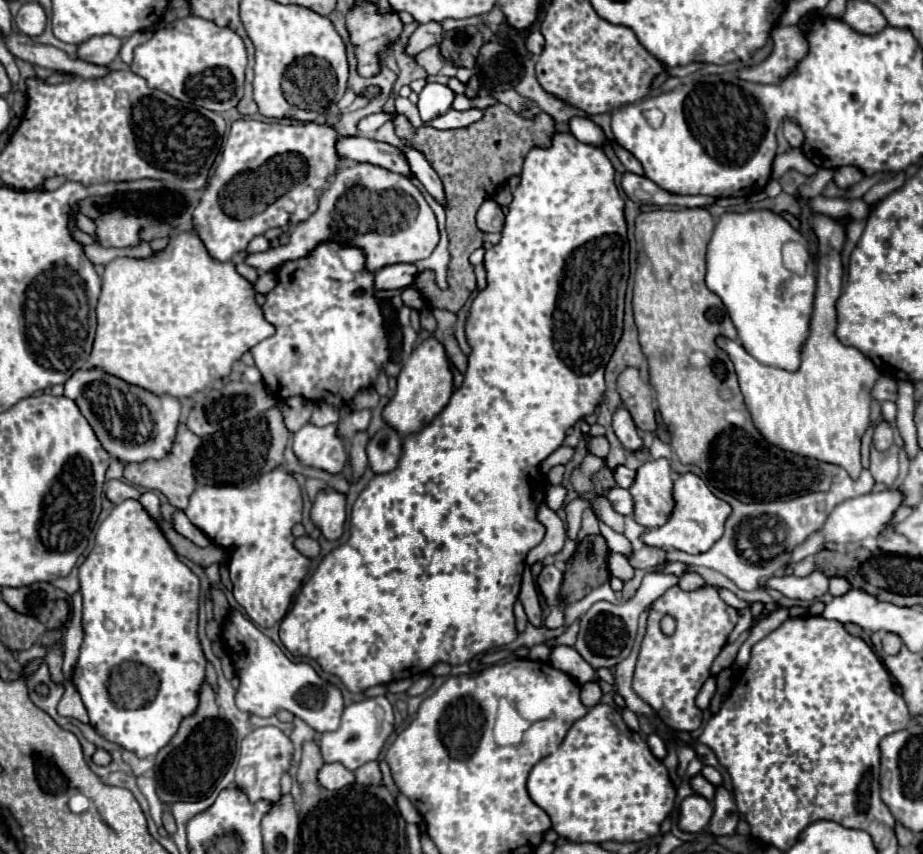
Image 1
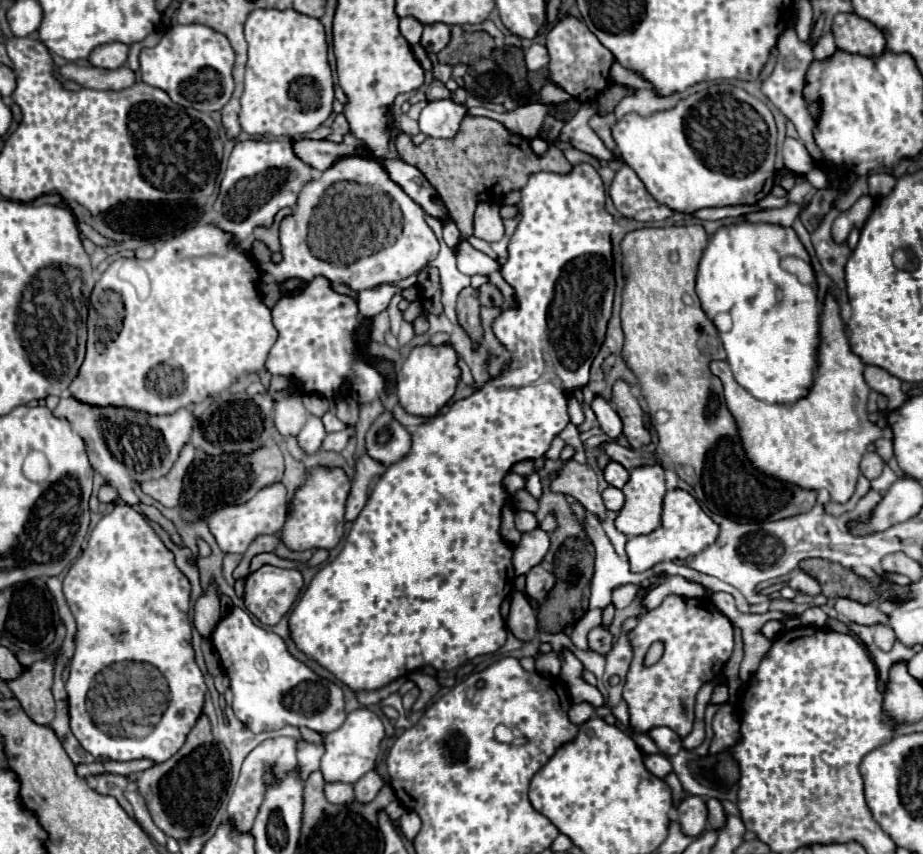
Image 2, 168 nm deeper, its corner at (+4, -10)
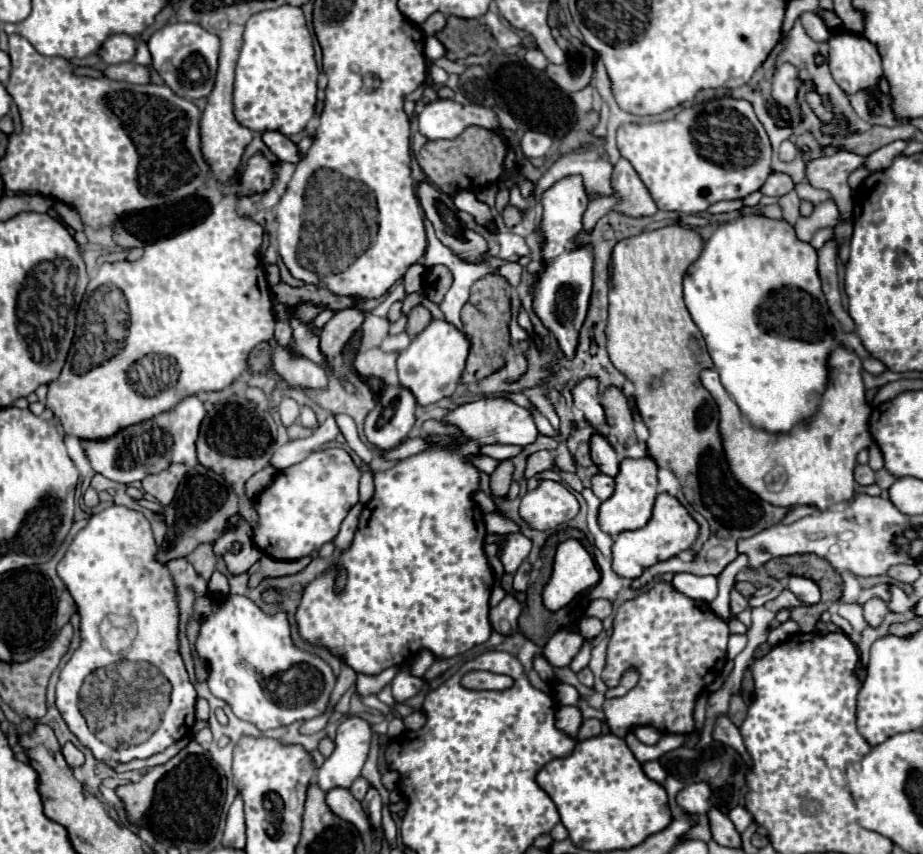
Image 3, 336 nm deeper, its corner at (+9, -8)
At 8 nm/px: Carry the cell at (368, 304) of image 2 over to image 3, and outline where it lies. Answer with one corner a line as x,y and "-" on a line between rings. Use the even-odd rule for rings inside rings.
344,309
338,311
320,333
320,351
326,361
334,361
352,333
362,325
364,313
360,309

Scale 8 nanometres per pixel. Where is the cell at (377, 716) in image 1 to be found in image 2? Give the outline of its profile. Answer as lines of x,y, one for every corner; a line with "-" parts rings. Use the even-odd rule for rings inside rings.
365,707
351,711
345,723
337,731
325,735
325,753
321,757
321,773
325,781
355,783
359,777
371,771
375,767
375,759
379,755
379,745
383,737
385,737
385,727
373,711

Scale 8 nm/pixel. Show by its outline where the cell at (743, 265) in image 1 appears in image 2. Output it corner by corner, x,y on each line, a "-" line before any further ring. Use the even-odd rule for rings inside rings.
743,221
743,223
735,223
735,225
727,225
727,227
721,227
713,233
709,245
705,247
703,251
703,257
701,257
701,263
699,263
699,273
697,273
697,295
701,299
701,307
703,311
709,315
709,319
713,319
717,313
725,311
725,313
731,313
733,319
733,329
729,333
721,333
721,341
723,341
723,347
727,351
727,363
731,365
733,369
733,375
735,379
739,381
739,385
743,385
751,395
755,395
757,399
761,401
767,401
767,403
795,403
799,397
807,395
811,383
813,383
813,375
815,375
815,361
817,361
817,343
819,343
819,307
817,307
817,291
815,287
809,287
809,285
801,285
797,281
795,275
783,271
779,267
779,261
787,255
795,255
795,257
807,257
805,253
805,247
801,245
801,241
797,241
797,233
789,227
781,227
781,225
771,225
771,223
749,223
749,221

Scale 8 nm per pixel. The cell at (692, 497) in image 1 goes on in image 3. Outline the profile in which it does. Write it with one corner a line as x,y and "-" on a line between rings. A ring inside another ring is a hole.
660,493
656,497
654,513
644,529
624,531
614,539
612,545
612,569
616,575
624,579
638,579
650,565
676,557
680,551
686,551
698,537
698,523
690,517
690,513
680,505
680,501
668,493

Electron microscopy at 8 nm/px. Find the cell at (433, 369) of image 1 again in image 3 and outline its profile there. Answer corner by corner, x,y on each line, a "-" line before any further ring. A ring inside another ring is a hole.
432,319
428,327
412,339
408,349
398,355
398,377
400,385
410,389
420,405
438,403
444,397
450,397
460,381
464,363
470,351
470,339
450,321

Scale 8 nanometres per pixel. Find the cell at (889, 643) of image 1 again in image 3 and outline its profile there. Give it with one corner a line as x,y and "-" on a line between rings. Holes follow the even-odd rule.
872,597
872,599
868,599
864,603
864,619
872,627
878,627
886,613
888,613
888,605
882,599
878,599
878,597

